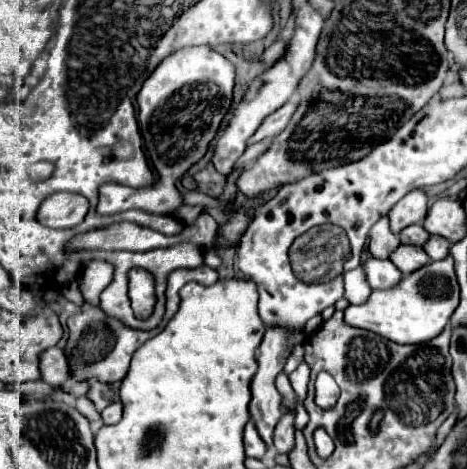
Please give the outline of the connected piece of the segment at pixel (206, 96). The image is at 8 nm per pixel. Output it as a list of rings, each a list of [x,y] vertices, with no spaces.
[[[187,46],[187,48],[179,48],[179,52],[173,52],[171,56],[167,56],[167,58],[151,72],[151,76],[143,82],[143,88],[141,88],[141,92],[137,94],[137,106],[139,106],[139,116],[137,116],[137,120],[139,120],[139,130],[141,130],[141,136],[143,136],[147,154],[149,154],[149,158],[151,158],[151,162],[153,162],[153,168],[155,168],[155,172],[157,172],[157,180],[155,180],[155,184],[151,184],[151,186],[147,186],[147,188],[139,188],[135,194],[133,194],[133,190],[127,188],[127,186],[105,184],[105,186],[101,188],[101,194],[99,194],[99,204],[97,204],[99,214],[101,214],[101,216],[113,216],[113,214],[121,214],[121,212],[125,212],[125,210],[143,210],[143,212],[149,212],[149,214],[171,214],[173,208],[179,208],[179,206],[183,204],[183,197],[181,201],[179,192],[177,192],[177,188],[175,188],[175,182],[177,182],[177,178],[181,178],[181,176],[205,154],[207,144],[213,140],[213,136],[215,136],[215,132],[217,132],[217,128],[219,128],[219,124],[221,124],[225,112],[229,110],[231,96],[233,96],[233,84],[235,84],[235,68],[233,68],[233,64],[231,64],[227,58],[223,58],[219,52],[215,52],[211,46]]]

